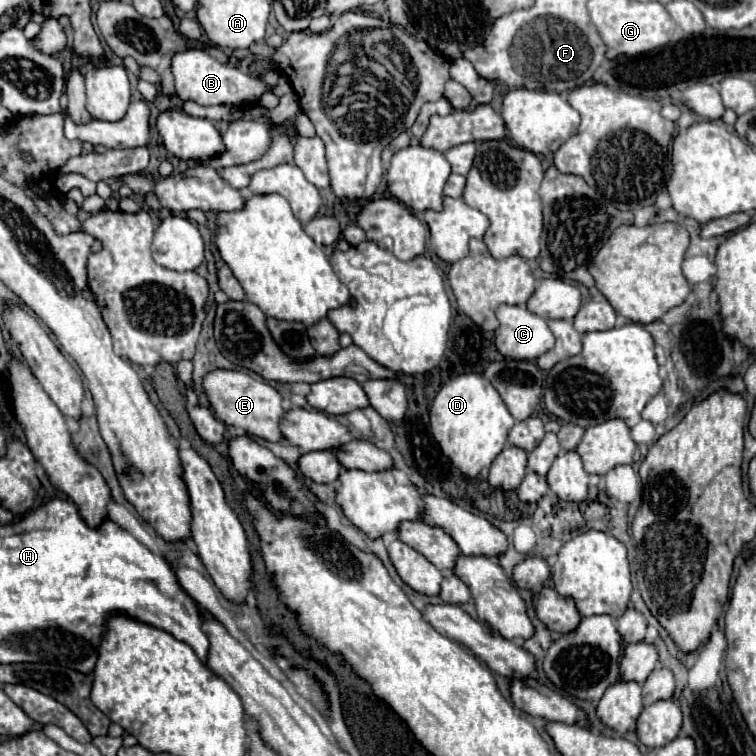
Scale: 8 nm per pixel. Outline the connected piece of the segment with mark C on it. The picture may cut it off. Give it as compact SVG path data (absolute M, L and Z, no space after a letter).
M500 304L496 308L500 328L496 330L496 348L502 356L516 360L536 360L554 346L554 334L544 318L532 314L526 306Z

